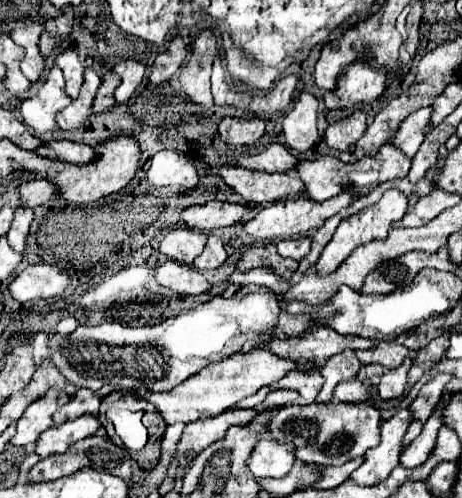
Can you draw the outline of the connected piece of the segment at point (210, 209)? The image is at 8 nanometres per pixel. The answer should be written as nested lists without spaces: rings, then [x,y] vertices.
[[[211,200],[201,206],[189,206],[181,212],[181,218],[189,228],[197,230],[215,230],[223,226],[237,224],[245,212],[245,206]]]

